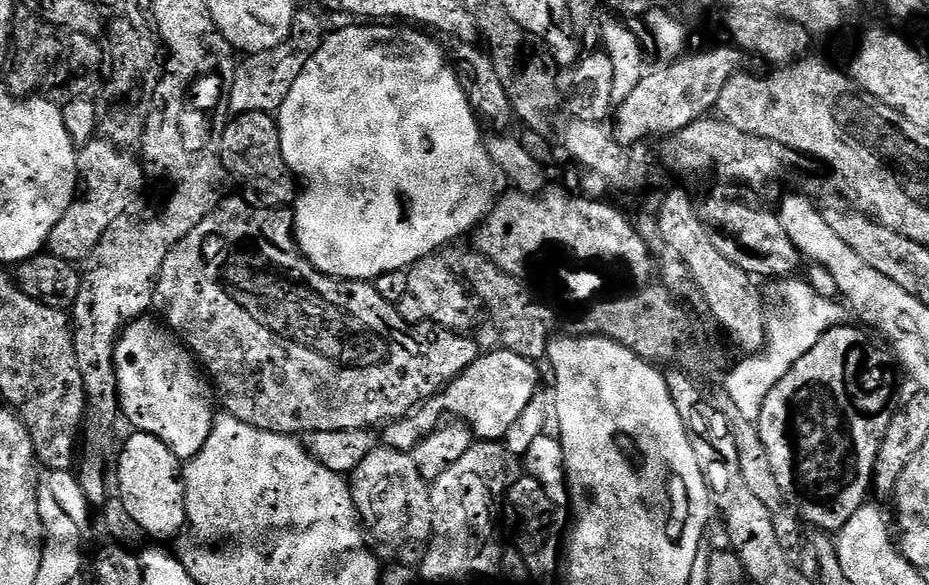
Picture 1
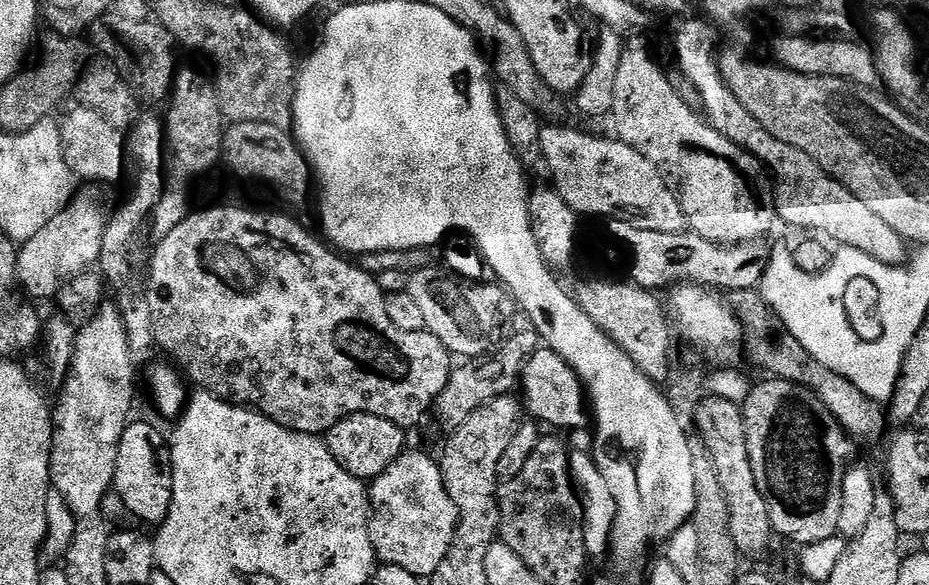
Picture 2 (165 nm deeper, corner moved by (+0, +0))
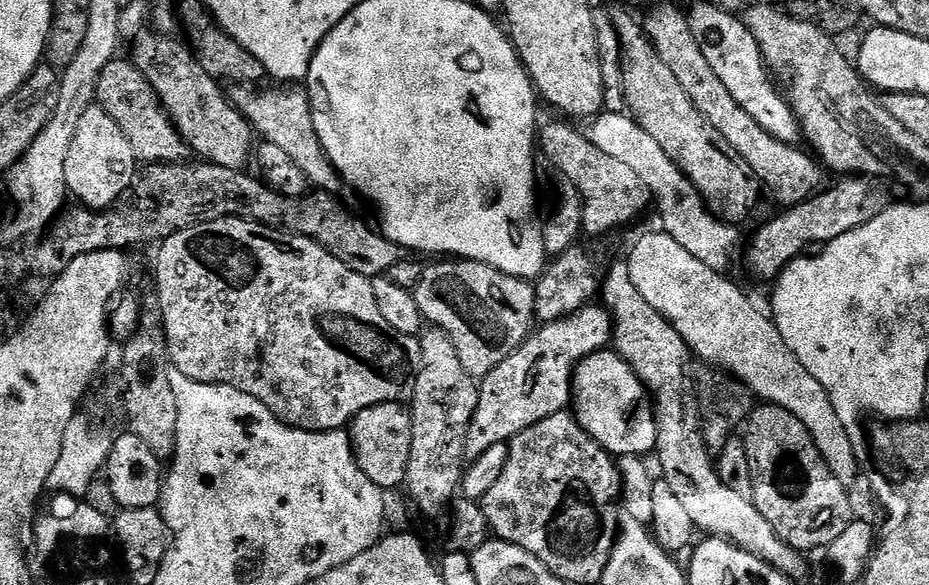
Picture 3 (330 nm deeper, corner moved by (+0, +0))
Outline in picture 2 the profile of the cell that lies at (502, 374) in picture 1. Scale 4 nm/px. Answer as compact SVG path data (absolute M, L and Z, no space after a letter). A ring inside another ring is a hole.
M547 346L536 349L536 353L524 363L522 388L523 384L526 412L533 421L539 422L541 425L549 424L552 427L549 429L552 430L589 427L590 404L586 399L584 383L578 378L576 371L554 349Z

